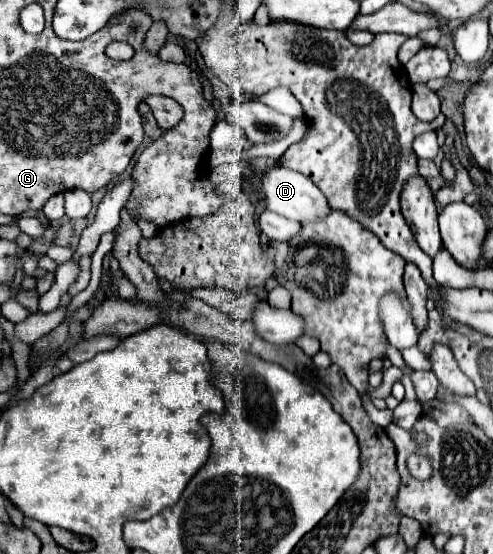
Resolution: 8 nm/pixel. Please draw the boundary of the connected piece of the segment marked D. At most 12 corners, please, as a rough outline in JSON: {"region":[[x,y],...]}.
{"region":[[283,165],[255,173],[265,205],[299,223],[329,213],[307,177]]}

